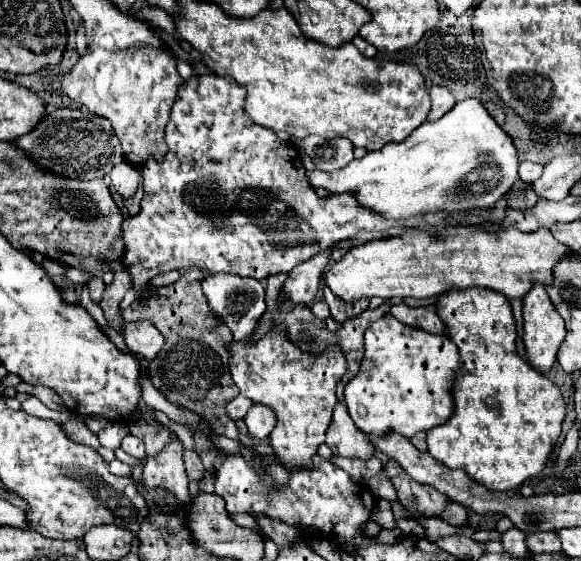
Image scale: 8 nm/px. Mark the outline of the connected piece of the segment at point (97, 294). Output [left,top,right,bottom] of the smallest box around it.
[87,278,105,302]

